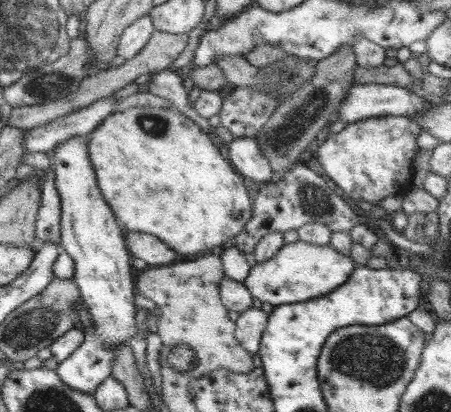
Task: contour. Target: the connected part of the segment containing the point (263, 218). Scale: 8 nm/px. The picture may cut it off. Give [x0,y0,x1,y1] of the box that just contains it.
[234,160,364,253]

